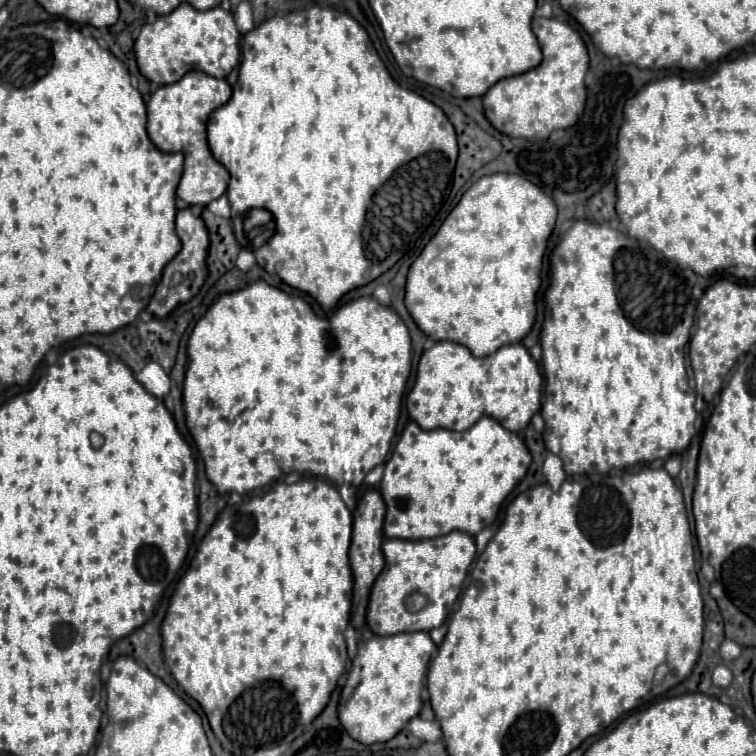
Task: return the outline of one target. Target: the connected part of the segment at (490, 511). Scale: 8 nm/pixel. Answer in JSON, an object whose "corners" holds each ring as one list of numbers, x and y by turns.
{"corners":[[493,417,479,419,467,431,433,429,425,431,417,423,409,423,393,453,385,463,385,473,381,479,381,495,387,505,385,515,385,537,397,539,433,539,451,531,465,531,477,535,483,527,489,527,499,513,501,503,513,491,513,487,525,477,531,455,517,433,501,427]]}

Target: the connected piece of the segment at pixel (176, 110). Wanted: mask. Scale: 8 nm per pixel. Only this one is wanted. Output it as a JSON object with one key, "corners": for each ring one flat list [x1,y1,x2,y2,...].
{"corners":[[189,71,181,81,161,85,147,103,147,133,149,139,167,153,181,151,185,155,185,171,177,187,177,197,189,205,207,205,219,199,229,181,229,171,211,155,207,145,205,123,213,109,225,105,231,97,231,87,225,79,215,79,201,71]]}

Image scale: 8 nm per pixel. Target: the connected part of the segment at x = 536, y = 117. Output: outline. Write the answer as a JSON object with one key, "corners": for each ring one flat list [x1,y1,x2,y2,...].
{"corners":[[533,17,531,29,541,45,543,61,513,77,497,81,481,97,487,121,509,137,523,139,547,139,555,129,571,127,583,113,585,105,585,73,589,69,589,55,581,35,563,21]]}

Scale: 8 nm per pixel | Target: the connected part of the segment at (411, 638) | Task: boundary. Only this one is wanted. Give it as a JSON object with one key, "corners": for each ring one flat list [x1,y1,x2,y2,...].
{"corners":[[425,631,361,639,347,683,341,689,339,721,343,729,365,745,395,737,409,719,417,717,421,709,423,679,435,649,435,643]]}

